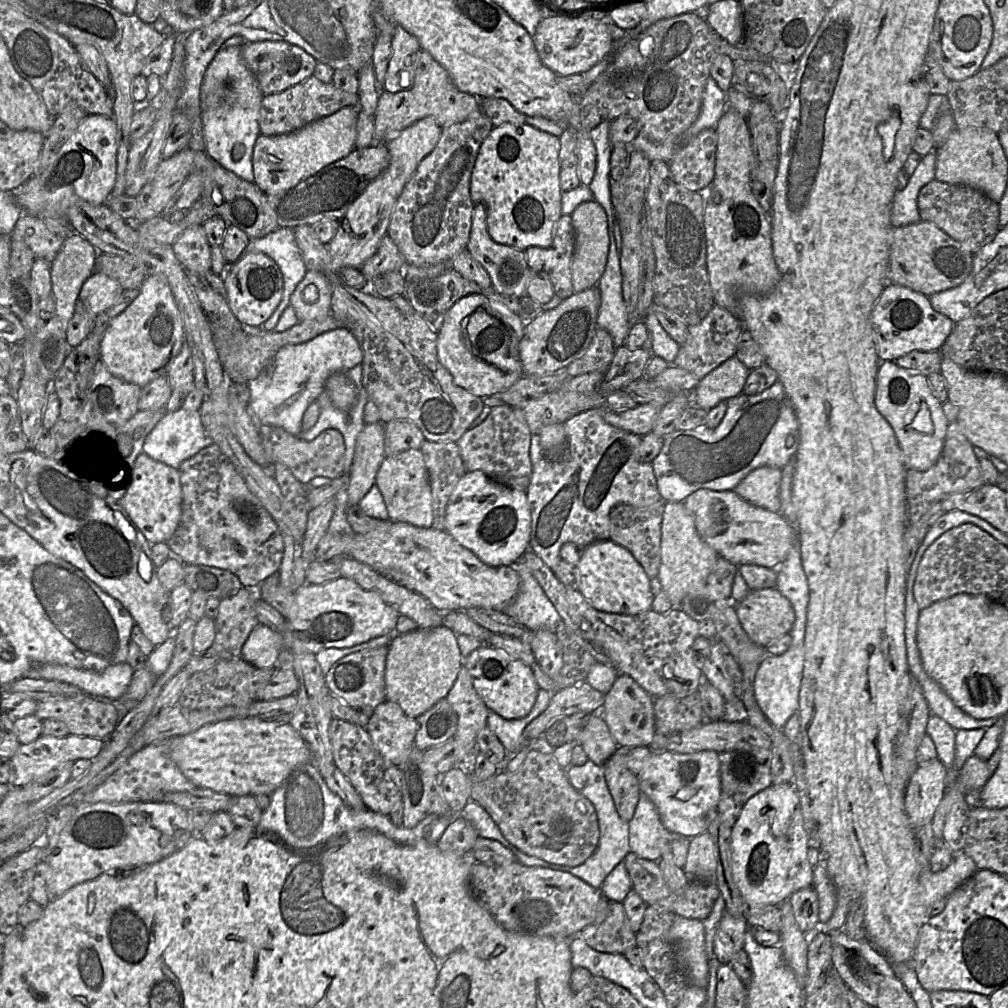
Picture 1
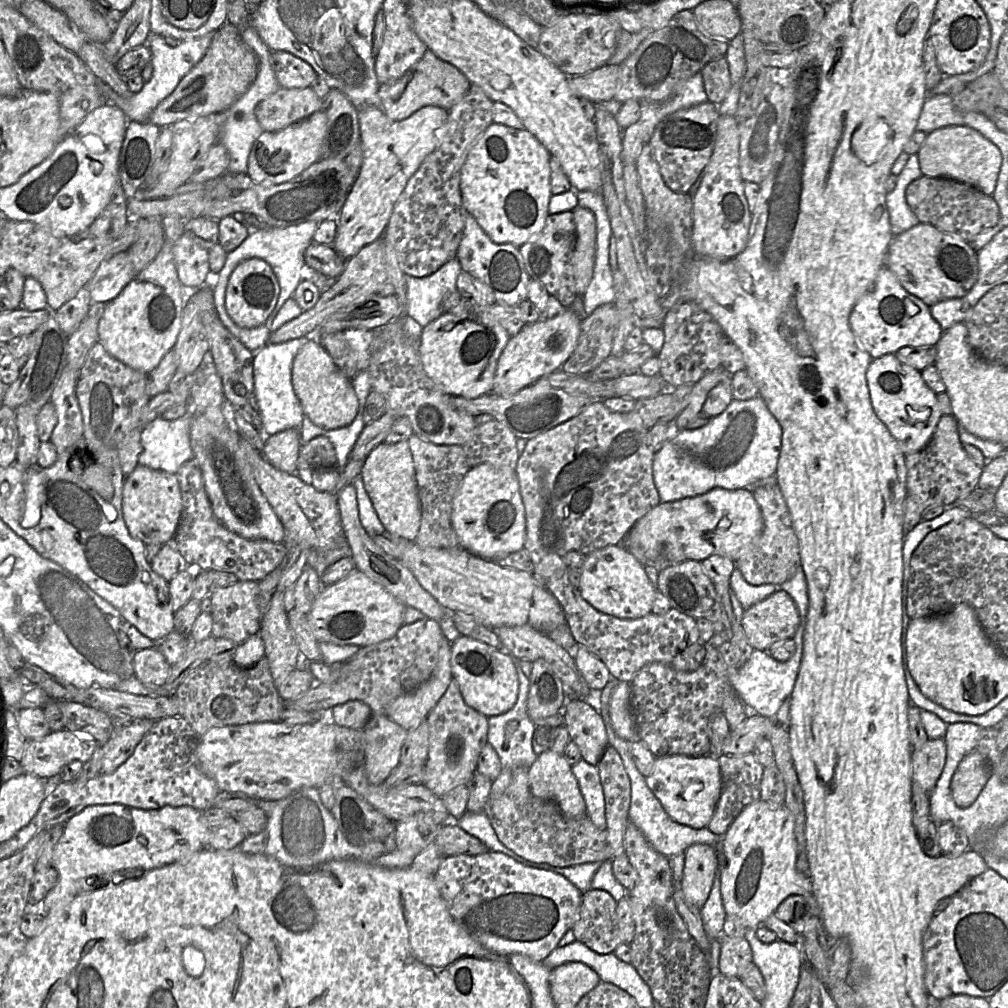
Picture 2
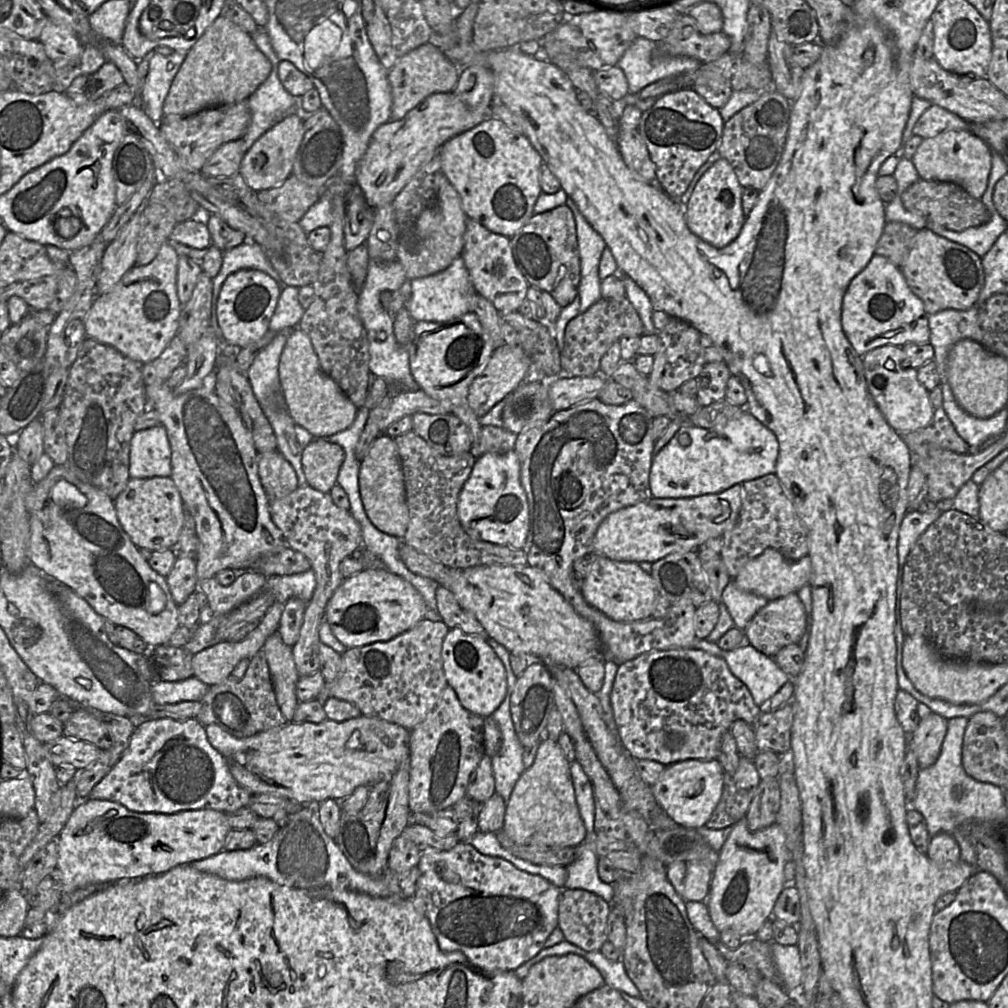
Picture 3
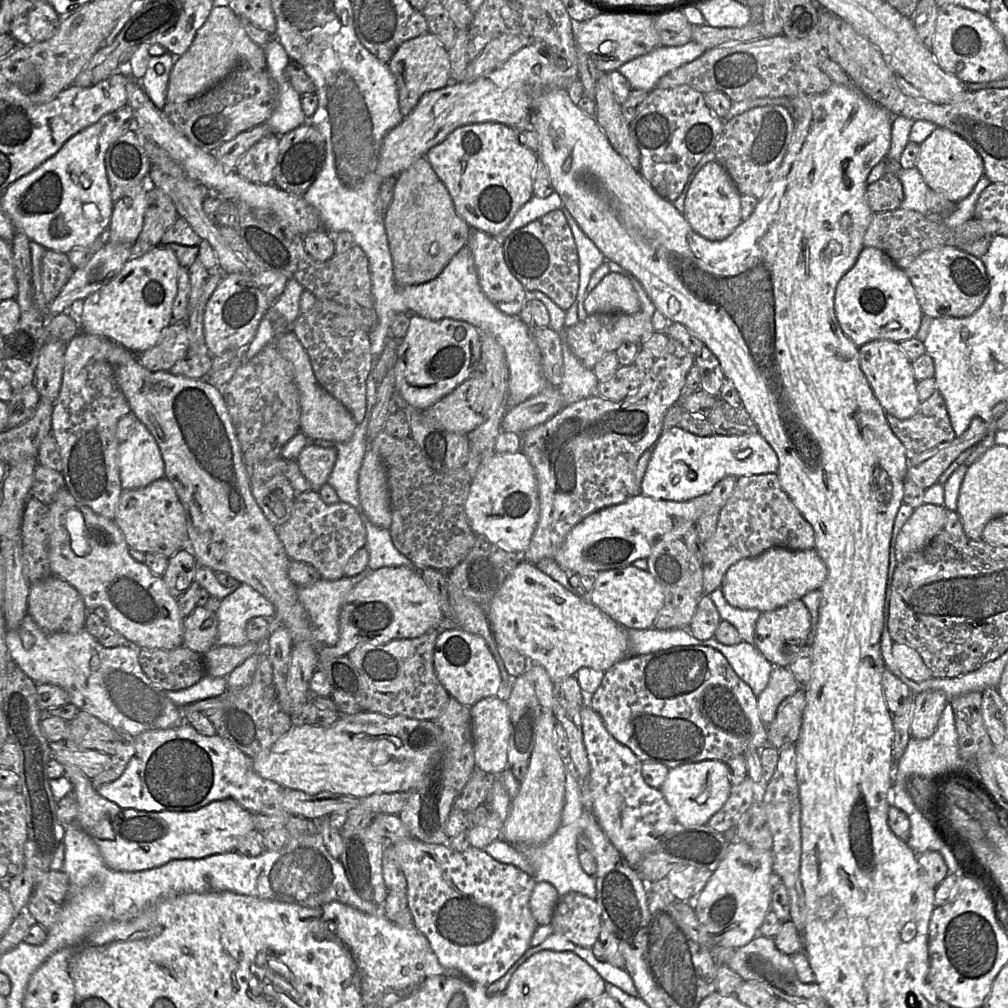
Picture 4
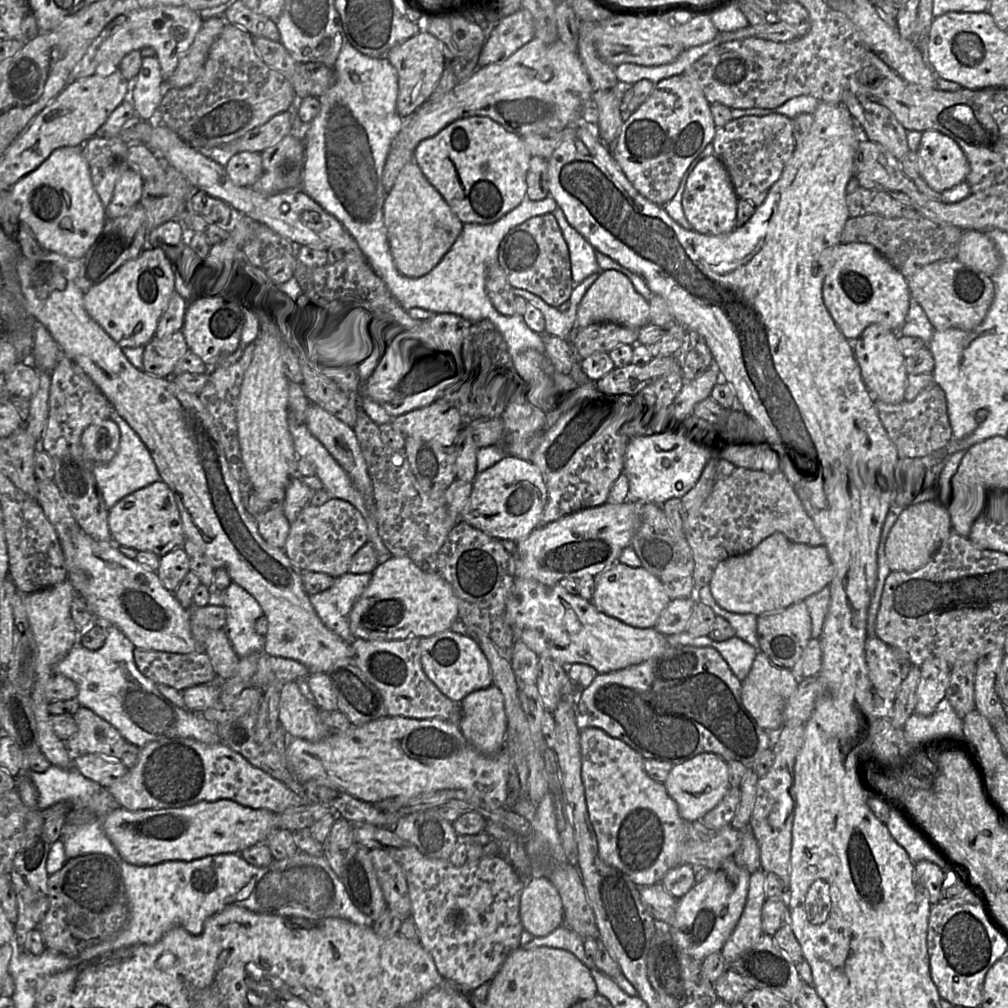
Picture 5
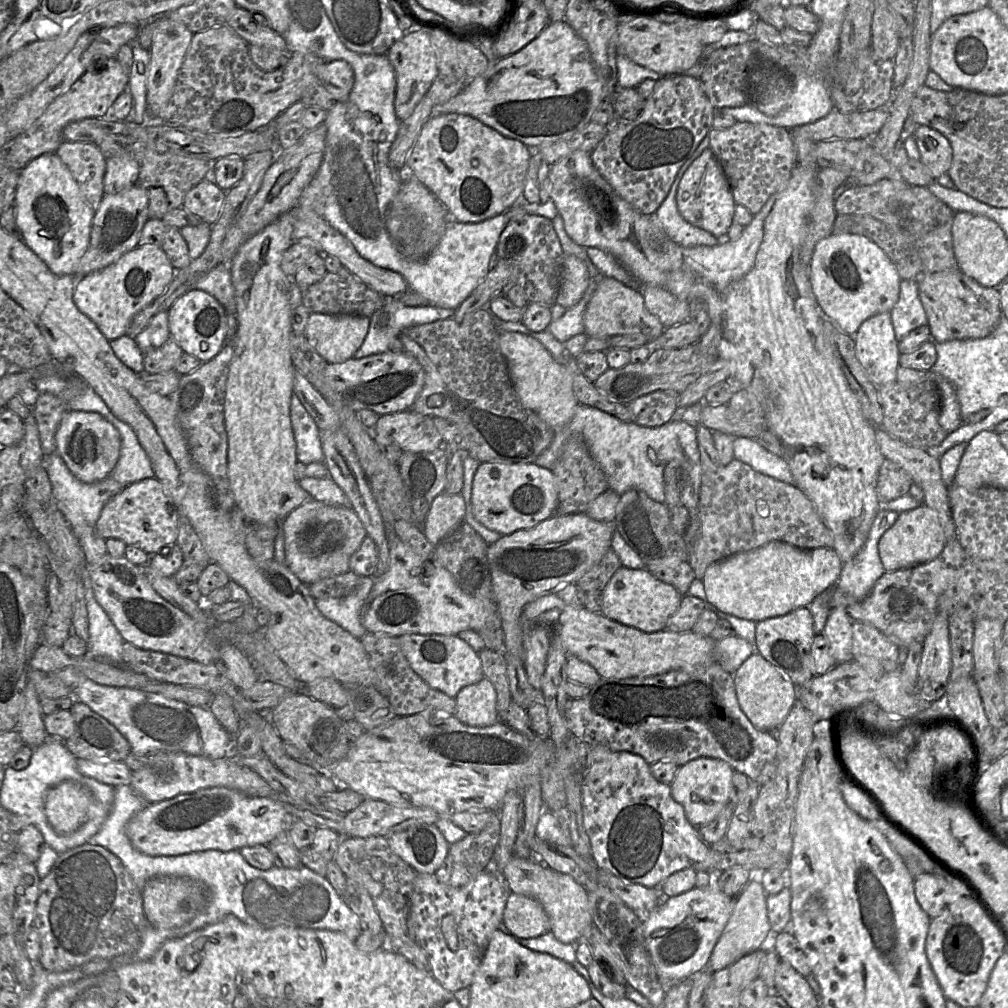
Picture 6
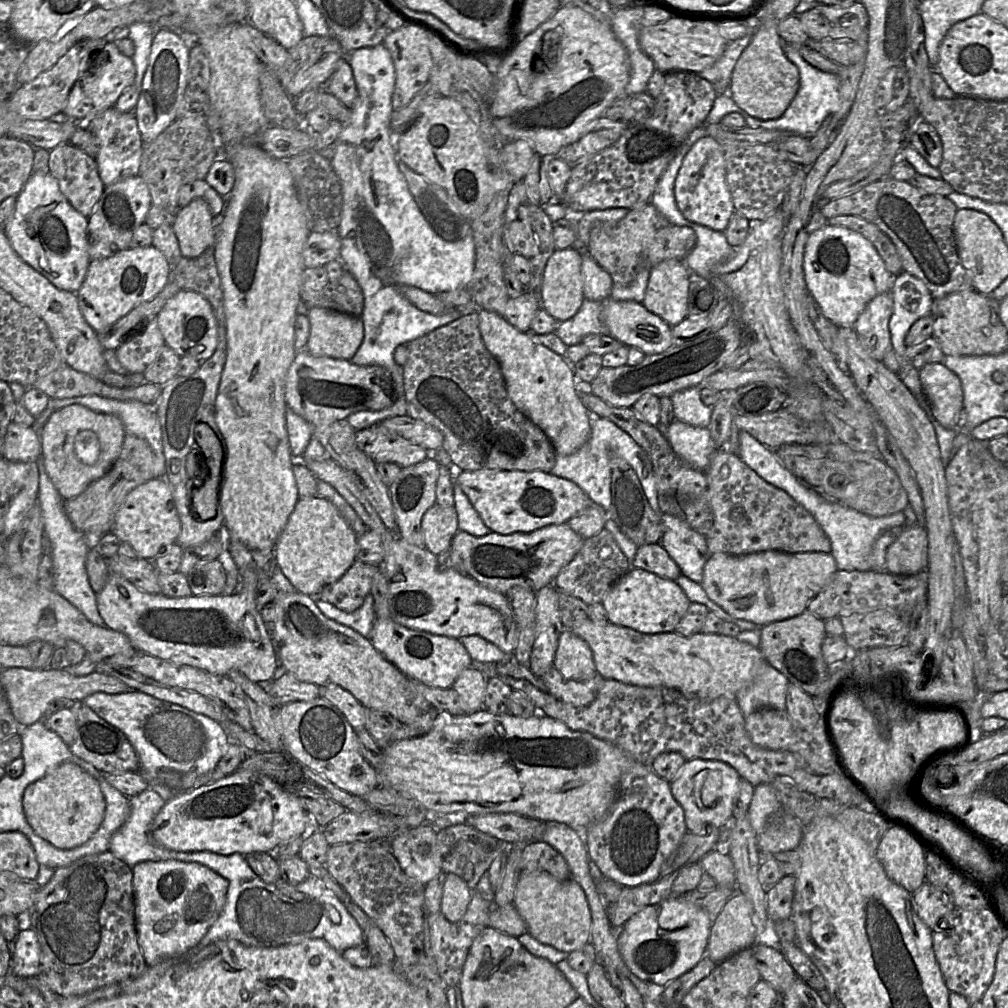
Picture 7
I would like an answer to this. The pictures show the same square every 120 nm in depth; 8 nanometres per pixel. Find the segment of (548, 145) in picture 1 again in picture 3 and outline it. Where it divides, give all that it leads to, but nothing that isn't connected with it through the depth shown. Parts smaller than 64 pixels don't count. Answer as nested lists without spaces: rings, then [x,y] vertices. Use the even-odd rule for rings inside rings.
[[[491,118],[447,141],[439,149],[439,156],[441,171],[459,194],[467,217],[489,231],[511,238],[534,215],[535,202],[542,193],[540,172],[544,162],[525,135],[516,133],[502,121]]]

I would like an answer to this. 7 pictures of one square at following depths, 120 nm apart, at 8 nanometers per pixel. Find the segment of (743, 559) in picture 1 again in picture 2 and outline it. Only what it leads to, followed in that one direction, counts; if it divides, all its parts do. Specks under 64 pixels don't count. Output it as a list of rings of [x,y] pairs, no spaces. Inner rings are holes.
[[[750,487],[736,490],[714,488],[698,496],[660,502],[634,523],[622,545],[644,566],[650,565],[651,561],[657,561],[658,555],[662,552],[671,564],[688,559],[702,561],[710,555],[720,555],[734,561],[738,558],[740,549],[757,538],[762,529],[763,518],[761,510],[753,497]]]

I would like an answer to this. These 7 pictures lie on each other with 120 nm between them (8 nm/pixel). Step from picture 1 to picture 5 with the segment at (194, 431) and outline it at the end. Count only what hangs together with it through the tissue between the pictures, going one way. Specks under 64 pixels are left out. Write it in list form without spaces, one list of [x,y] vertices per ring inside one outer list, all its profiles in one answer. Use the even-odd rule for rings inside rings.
[[[114,409],[110,412],[108,419],[114,421],[119,427],[119,447],[109,462],[93,464],[93,475],[105,506],[111,509],[123,497],[161,478],[148,448],[129,424]]]

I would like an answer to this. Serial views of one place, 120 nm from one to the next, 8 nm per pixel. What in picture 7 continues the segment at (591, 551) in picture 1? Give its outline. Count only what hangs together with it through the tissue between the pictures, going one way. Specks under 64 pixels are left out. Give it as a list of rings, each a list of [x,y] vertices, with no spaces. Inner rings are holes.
[[[631,568],[609,590],[602,604],[609,622],[640,633],[673,632],[686,614],[691,601],[676,581],[640,568]]]

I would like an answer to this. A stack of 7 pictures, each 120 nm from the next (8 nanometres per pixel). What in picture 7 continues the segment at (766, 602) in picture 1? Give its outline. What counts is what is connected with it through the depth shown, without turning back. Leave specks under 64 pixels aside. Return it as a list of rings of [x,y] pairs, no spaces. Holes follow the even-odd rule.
[[[805,611],[802,614],[781,621],[772,622],[760,628],[759,650],[764,660],[782,673],[811,697],[827,691],[829,666],[822,655],[822,643],[827,636],[825,621]]]

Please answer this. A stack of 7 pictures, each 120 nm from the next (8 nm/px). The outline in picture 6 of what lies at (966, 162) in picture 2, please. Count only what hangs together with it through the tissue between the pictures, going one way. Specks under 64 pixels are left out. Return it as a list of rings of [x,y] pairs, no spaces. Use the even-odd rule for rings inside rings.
[[[918,125],[914,139],[920,153],[920,161],[936,180],[947,174],[951,167],[953,151],[949,140],[934,128]]]

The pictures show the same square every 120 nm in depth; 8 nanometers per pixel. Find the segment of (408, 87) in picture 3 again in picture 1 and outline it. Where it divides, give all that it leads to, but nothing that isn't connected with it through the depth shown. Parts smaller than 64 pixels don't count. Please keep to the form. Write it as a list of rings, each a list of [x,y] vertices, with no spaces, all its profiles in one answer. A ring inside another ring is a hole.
[[[421,49],[411,87],[400,92],[383,90],[378,99],[375,112],[375,143],[385,143],[396,137],[404,129],[418,120],[432,116],[441,126],[460,123],[481,109],[481,101],[474,95],[459,91],[447,71],[431,56]]]

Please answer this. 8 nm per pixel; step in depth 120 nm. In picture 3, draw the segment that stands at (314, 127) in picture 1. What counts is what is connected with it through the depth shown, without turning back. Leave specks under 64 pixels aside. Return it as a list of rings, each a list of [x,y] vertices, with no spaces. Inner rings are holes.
[[[304,114],[286,117],[260,136],[245,152],[239,172],[254,191],[269,189],[281,184],[289,175],[296,153],[304,136]]]

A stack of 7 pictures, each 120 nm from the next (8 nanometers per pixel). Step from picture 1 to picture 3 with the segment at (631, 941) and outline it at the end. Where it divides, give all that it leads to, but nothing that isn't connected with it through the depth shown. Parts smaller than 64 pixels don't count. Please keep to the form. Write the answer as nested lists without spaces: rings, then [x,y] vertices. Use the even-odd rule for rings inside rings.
[[[562,889],[558,905],[558,928],[566,941],[585,951],[600,951],[607,942],[606,926],[611,905],[582,889]]]

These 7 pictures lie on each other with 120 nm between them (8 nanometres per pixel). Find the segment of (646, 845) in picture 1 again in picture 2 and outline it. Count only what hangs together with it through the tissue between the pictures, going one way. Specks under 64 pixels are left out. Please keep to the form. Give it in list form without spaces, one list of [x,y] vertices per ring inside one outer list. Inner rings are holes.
[[[615,677],[607,682],[605,687],[601,690],[600,698],[600,710],[599,714],[602,717],[605,729],[608,737],[608,745],[613,747],[620,755],[624,768],[628,774],[631,784],[631,804],[629,810],[629,822],[633,823],[644,835],[647,841],[662,855],[671,858],[675,855],[684,853],[688,847],[693,844],[707,844],[715,847],[723,839],[723,835],[717,835],[711,832],[708,827],[701,829],[694,829],[689,826],[685,826],[675,822],[665,812],[660,801],[655,797],[652,791],[649,789],[646,778],[640,774],[633,761],[631,753],[632,742],[624,740],[616,735],[614,732],[610,716],[609,716],[609,703],[612,692],[616,684],[620,680]]]

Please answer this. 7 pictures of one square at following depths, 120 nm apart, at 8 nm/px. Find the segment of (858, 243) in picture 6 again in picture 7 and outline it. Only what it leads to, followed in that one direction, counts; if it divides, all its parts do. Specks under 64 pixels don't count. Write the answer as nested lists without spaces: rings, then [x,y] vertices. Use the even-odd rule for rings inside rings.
[[[831,224],[810,235],[804,272],[809,291],[825,316],[838,327],[854,327],[867,304],[875,296],[891,291],[896,279],[870,240],[857,231]]]

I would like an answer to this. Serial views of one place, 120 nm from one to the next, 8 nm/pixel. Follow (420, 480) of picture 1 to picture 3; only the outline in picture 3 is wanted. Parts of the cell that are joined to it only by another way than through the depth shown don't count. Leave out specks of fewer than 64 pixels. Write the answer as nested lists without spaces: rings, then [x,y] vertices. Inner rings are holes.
[[[382,433],[373,441],[360,463],[358,484],[361,501],[371,523],[386,534],[403,538],[408,527],[409,513],[400,457],[391,436]]]

